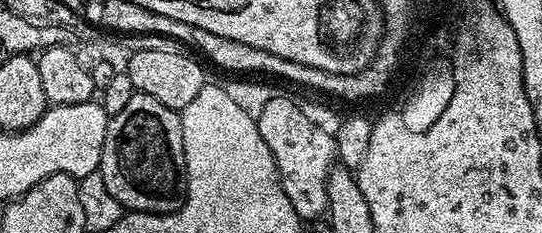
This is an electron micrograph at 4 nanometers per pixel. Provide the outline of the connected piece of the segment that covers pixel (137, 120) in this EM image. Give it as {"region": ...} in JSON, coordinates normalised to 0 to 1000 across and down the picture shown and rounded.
{"region":[[[247,399],[227,481],[207,494],[190,601],[185,734],[197,824],[225,893],[255,918],[319,918],[341,867],[345,738],[338,652],[338,549],[328,476]]]}

